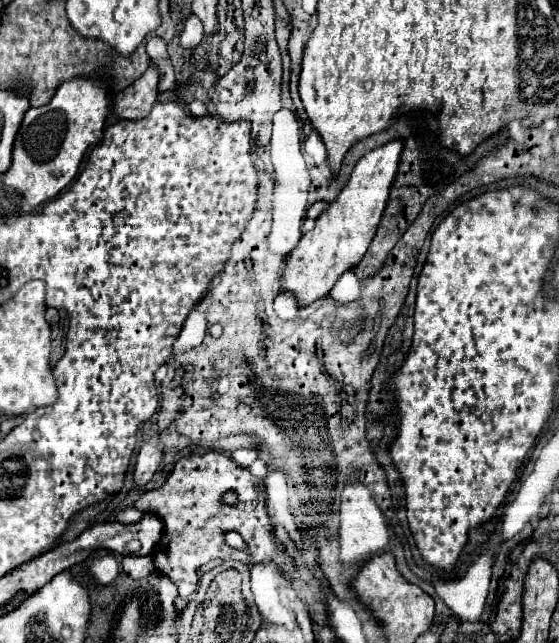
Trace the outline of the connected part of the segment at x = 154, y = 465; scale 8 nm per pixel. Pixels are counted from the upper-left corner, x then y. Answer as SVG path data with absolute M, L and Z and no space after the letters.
M155 439L147 441L141 447L141 451L137 455L137 463L133 467L133 483L137 489L141 489L141 491L145 489L145 485L151 481L151 477L159 469L161 457L163 457L163 451L159 449L159 443Z

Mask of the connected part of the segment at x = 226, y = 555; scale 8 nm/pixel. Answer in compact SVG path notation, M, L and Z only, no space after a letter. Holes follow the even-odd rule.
M203 453L193 457L183 457L175 463L167 481L147 491L147 497L139 497L135 507L143 513L155 513L165 523L165 533L159 541L159 549L165 555L163 561L155 561L161 573L173 579L179 587L179 597L189 597L197 587L197 571L201 565L213 559L235 559L239 563L275 563L285 569L285 559L281 551L287 549L277 537L273 521L267 513L265 483L251 475L249 467L237 465L231 457L213 457L217 453ZM227 491L237 493L235 505L223 501ZM237 531L247 549L239 551L225 543L223 535Z

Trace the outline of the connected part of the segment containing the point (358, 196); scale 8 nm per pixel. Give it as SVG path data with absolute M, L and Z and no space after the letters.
M391 141L379 149L365 153L359 165L355 165L351 181L343 187L337 199L327 205L327 209L315 221L315 227L307 231L301 237L299 245L289 253L281 275L281 291L293 293L299 307L307 307L309 303L327 297L331 285L335 285L335 281L345 271L359 265L359 261L367 253L367 247L373 241L377 225L385 211L385 201L389 197L391 181L397 173L401 149L401 141Z

